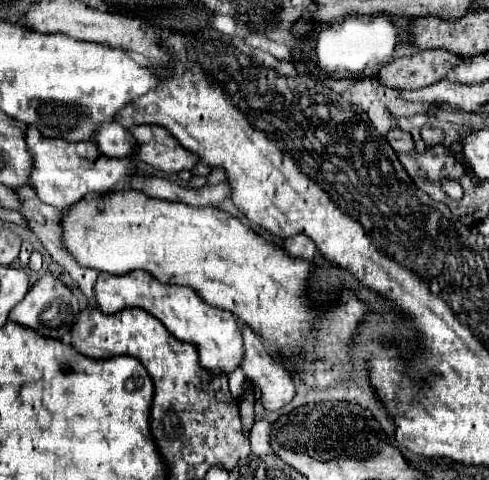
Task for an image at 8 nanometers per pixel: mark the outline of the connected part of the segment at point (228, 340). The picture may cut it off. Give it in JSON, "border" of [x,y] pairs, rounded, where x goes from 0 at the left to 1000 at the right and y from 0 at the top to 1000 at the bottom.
{"border":[[[274,563],[249,575],[233,571],[204,571],[196,588],[196,629],[213,654],[233,654],[254,642],[294,642],[311,658],[319,658],[344,692],[372,708],[372,713],[393,713],[405,725],[405,746],[409,758],[434,779],[470,779],[483,767],[491,767],[495,746],[499,746],[499,713],[495,713],[495,692],[491,692],[491,671],[462,646],[438,642],[421,633],[393,600],[384,596],[352,596],[352,592],[331,592],[315,575],[307,575],[294,563]]]}

